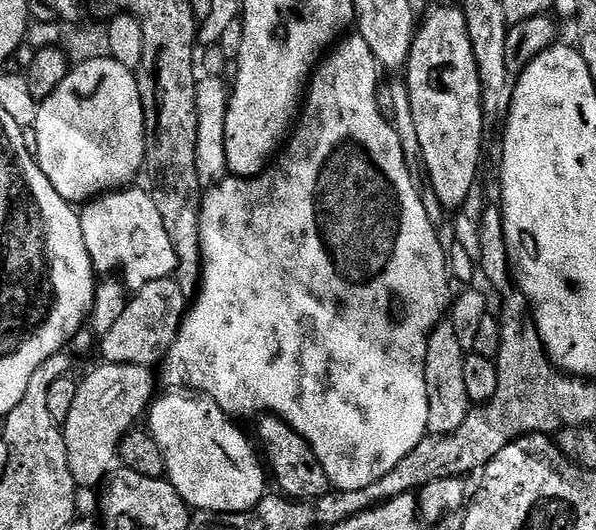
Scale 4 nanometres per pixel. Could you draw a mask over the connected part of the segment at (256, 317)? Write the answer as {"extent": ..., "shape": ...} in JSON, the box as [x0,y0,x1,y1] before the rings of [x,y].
{"extent":[168,36,452,490],"shape":[[[359,36],[350,37],[343,37],[315,69],[304,95],[304,109],[297,119],[297,129],[289,135],[277,161],[256,178],[227,176],[203,193],[200,228],[196,235],[196,241],[202,245],[202,287],[198,290],[198,299],[195,302],[193,299],[187,309],[168,355],[168,362],[176,369],[190,370],[193,389],[222,403],[222,411],[231,419],[254,420],[267,414],[284,419],[297,434],[304,436],[312,452],[316,452],[331,487],[339,490],[368,488],[368,484],[392,472],[392,468],[396,468],[396,464],[400,464],[400,460],[404,460],[404,456],[408,456],[408,452],[427,437],[428,340],[435,326],[447,317],[452,305],[452,278],[448,264],[446,268],[448,254],[446,256],[442,251],[442,242],[434,231],[437,230],[436,224],[420,200],[418,185],[410,175],[404,148],[400,148],[400,136],[394,130],[391,119],[387,115],[385,118],[378,107],[379,62],[366,40]]]}

